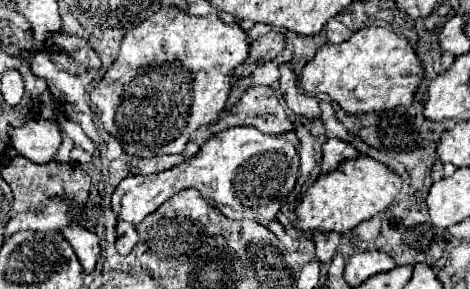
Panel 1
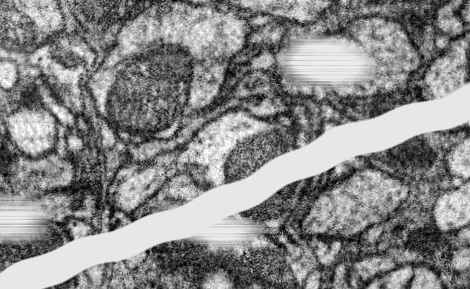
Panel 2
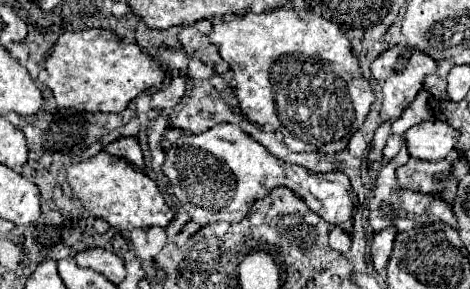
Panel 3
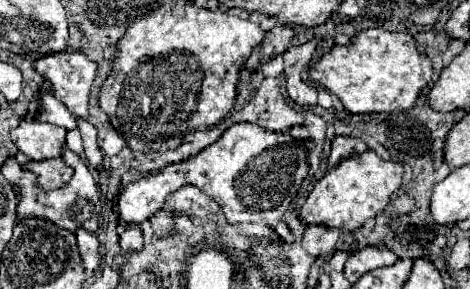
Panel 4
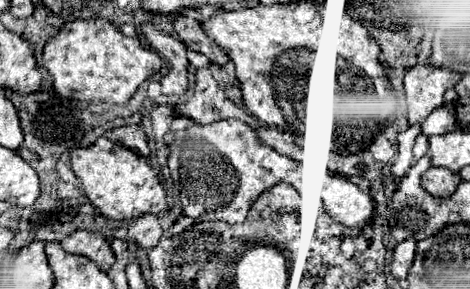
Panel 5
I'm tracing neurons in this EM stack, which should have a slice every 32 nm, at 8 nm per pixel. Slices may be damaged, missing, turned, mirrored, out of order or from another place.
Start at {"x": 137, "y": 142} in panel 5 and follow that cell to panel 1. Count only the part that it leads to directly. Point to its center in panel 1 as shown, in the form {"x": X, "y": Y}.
{"x": 335, "y": 151}

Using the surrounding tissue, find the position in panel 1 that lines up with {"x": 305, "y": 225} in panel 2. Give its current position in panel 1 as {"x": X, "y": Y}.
{"x": 300, "y": 216}

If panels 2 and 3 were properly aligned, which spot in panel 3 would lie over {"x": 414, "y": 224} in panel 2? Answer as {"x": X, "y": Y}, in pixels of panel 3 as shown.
{"x": 58, "y": 217}

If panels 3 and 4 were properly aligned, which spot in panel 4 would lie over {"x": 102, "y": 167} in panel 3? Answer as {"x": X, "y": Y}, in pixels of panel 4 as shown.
{"x": 367, "y": 167}

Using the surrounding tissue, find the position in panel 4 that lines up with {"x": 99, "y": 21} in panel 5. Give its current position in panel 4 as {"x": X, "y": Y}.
{"x": 376, "y": 33}

